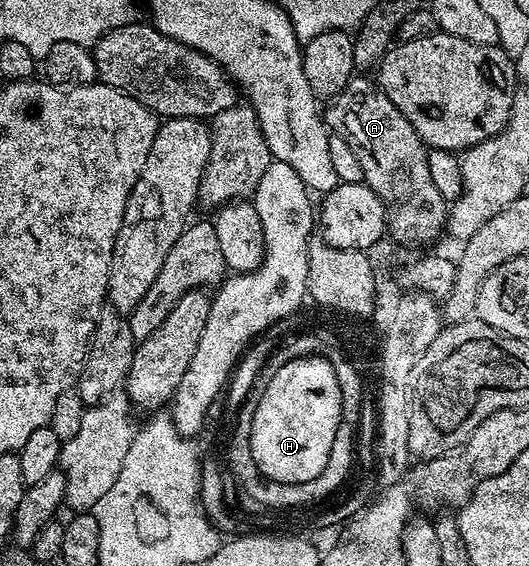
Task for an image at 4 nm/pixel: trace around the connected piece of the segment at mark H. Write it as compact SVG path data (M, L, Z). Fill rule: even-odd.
M308 355L288 359L274 374L272 381L268 381L268 389L264 389L264 393L257 396L254 411L258 414L258 419L252 419L254 455L258 455L262 471L272 476L272 481L304 482L316 473L321 464L328 463L325 455L330 452L330 439L338 424L338 385L339 381L334 379L333 365L327 363L321 355Z

